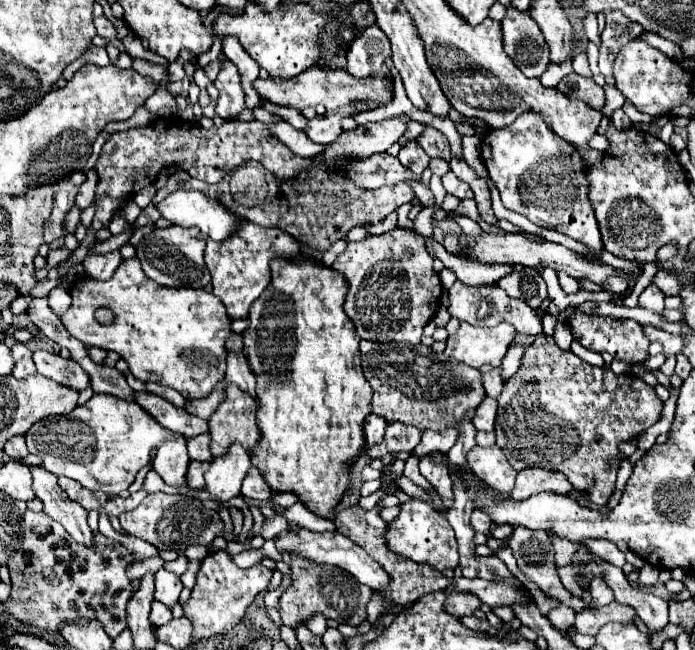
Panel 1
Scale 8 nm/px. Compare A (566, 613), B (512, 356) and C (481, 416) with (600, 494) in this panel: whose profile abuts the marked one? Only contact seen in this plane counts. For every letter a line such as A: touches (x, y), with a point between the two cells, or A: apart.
A: apart
B: touches (518, 367)
C: touches (496, 415)

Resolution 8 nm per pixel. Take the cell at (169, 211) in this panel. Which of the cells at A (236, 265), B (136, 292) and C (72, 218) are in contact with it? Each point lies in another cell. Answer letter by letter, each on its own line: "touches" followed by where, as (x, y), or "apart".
A: touches (224, 239)
B: apart
C: apart

